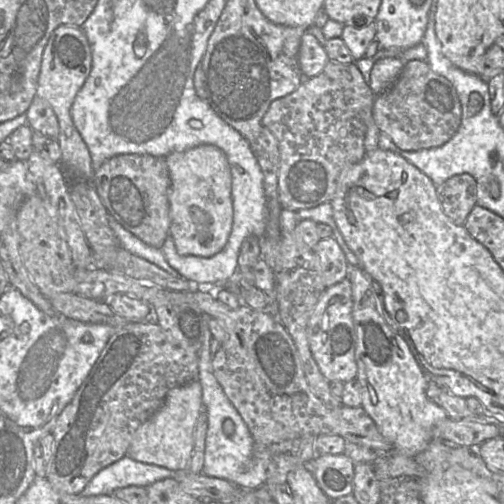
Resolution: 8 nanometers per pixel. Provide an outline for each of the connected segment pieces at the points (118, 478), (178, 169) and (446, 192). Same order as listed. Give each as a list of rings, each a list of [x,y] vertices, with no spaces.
[[[126,455],[101,469],[86,485],[81,495],[109,495],[120,488],[148,487],[171,477],[177,477],[177,474],[165,467],[138,462]]]
[[[203,144],[165,158],[171,178],[170,235],[176,250],[181,256],[212,257],[226,246],[233,225],[232,176],[227,157],[217,146]]]
[[[458,174],[437,187],[444,213],[457,225],[465,224],[477,204],[477,181],[468,174]]]

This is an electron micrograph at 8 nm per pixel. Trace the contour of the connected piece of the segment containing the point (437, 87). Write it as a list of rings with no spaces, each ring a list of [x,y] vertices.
[[[410,60],[405,62],[393,86],[376,95],[372,114],[379,130],[387,134],[397,147],[405,151],[417,151],[439,147],[448,142],[461,124],[462,107],[457,91],[448,79],[435,73],[426,61]]]

